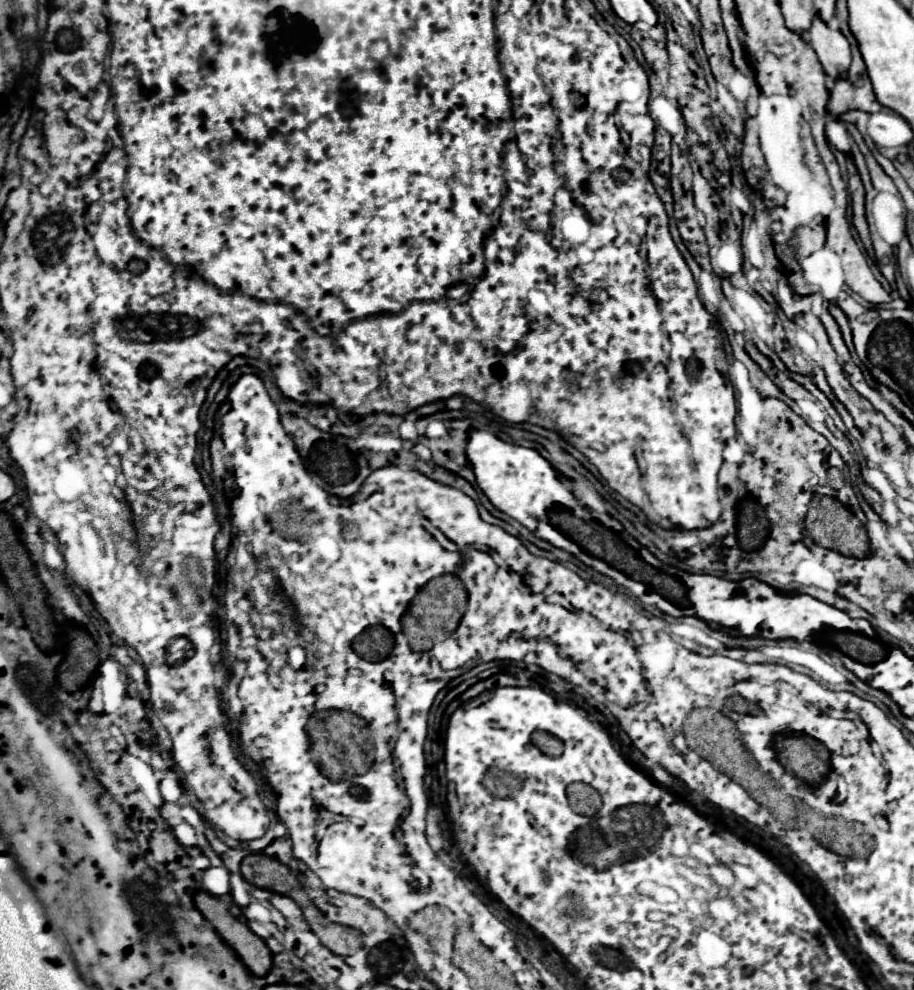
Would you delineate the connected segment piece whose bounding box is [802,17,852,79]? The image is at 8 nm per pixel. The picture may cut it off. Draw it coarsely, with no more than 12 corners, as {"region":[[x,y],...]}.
{"region":[[820,17],[802,37],[824,71],[836,79],[850,67],[852,53],[842,31]]}

